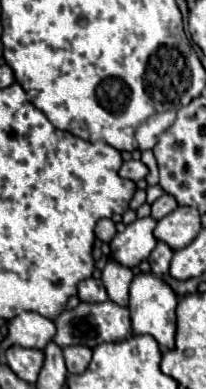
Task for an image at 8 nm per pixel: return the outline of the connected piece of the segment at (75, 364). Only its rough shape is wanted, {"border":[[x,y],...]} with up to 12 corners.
{"border":[[86,345],[64,349],[68,373],[82,373],[92,359]]}

